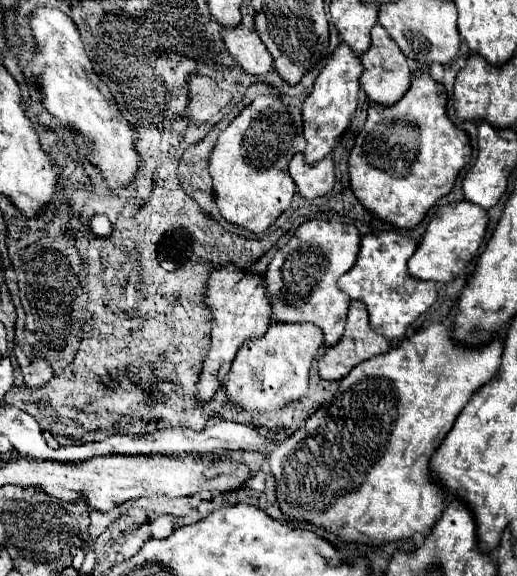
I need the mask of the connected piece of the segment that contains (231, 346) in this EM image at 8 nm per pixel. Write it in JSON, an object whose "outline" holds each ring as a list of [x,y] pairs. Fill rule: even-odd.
{"outline":[[[233,265],[221,267],[211,273],[205,287],[205,305],[211,313],[211,343],[197,381],[195,399],[199,403],[209,401],[219,391],[243,341],[251,337],[263,337],[263,333],[267,333],[267,327],[271,325],[271,301],[265,295],[263,277],[239,271]]]}

